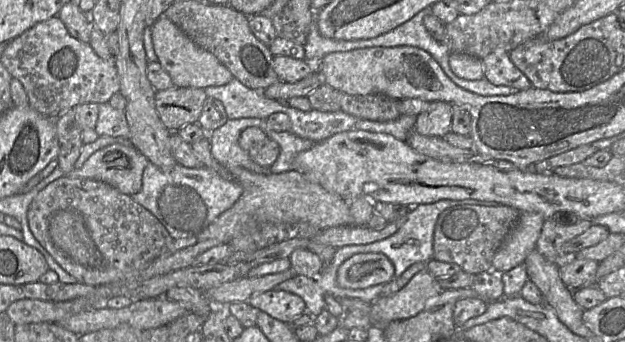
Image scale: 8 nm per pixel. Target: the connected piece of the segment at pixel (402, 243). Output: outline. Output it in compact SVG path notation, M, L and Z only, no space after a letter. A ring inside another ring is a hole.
M475 199L468 200L440 200L430 204L419 204L413 206L408 210L407 216L403 217L397 231L392 236L379 240L373 243L360 244L360 245L346 245L336 249L333 260L328 264L326 268L323 268L323 274L320 278L321 288L327 294L334 294L338 291L337 284L337 271L339 266L348 258L358 253L381 253L384 254L394 265L395 277L399 278L401 274L409 268L411 265L417 262L428 263L434 257L434 229L438 217L446 209L455 205L475 205L485 207L500 207L506 206L496 202L480 201Z

